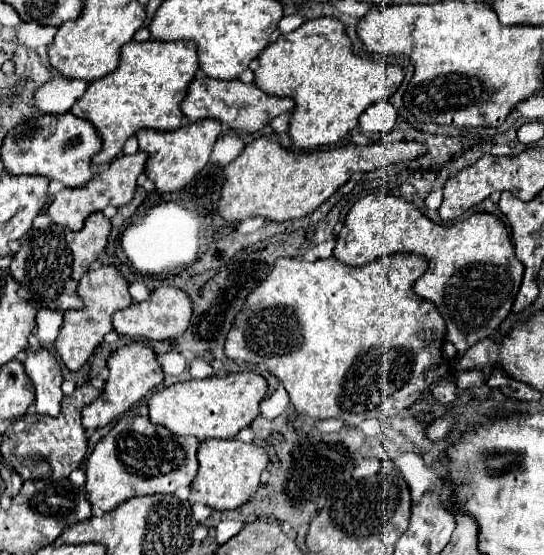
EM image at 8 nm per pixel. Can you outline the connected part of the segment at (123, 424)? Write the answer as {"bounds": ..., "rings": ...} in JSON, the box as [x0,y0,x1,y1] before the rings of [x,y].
{"bounds":[85,417,199,511],"rings":[[[121,417],[85,461],[89,503],[101,511],[111,511],[135,495],[175,493],[177,487],[189,485],[197,475],[197,447],[199,439],[179,437],[161,425],[153,425],[147,417]]]}

